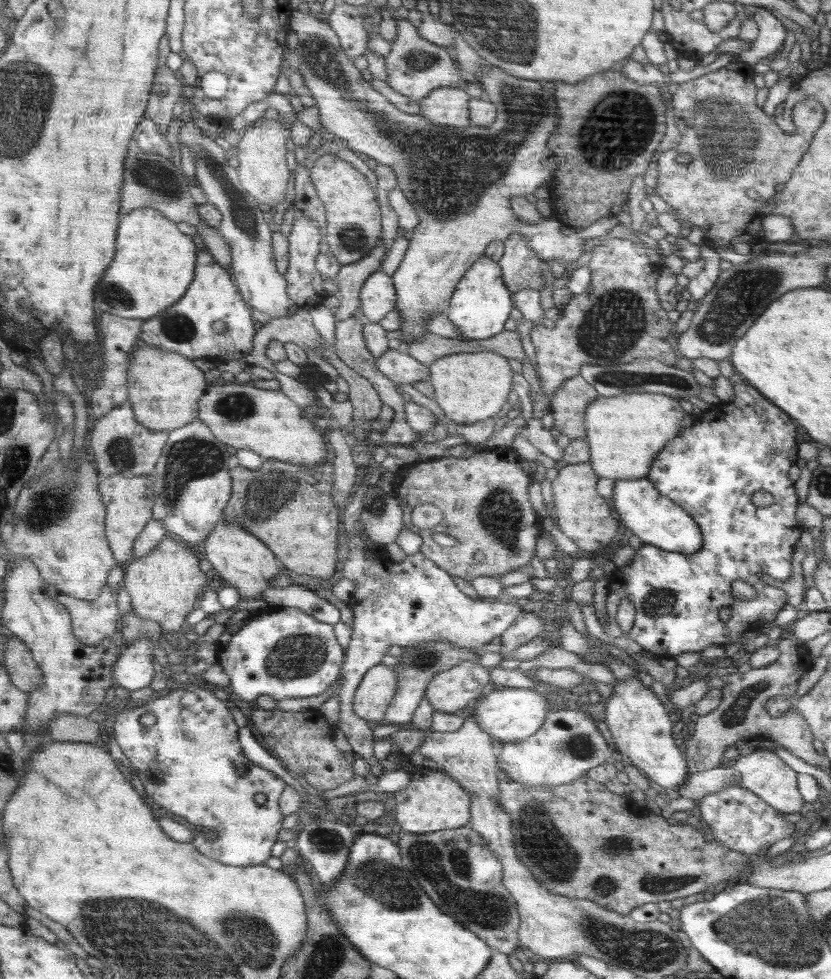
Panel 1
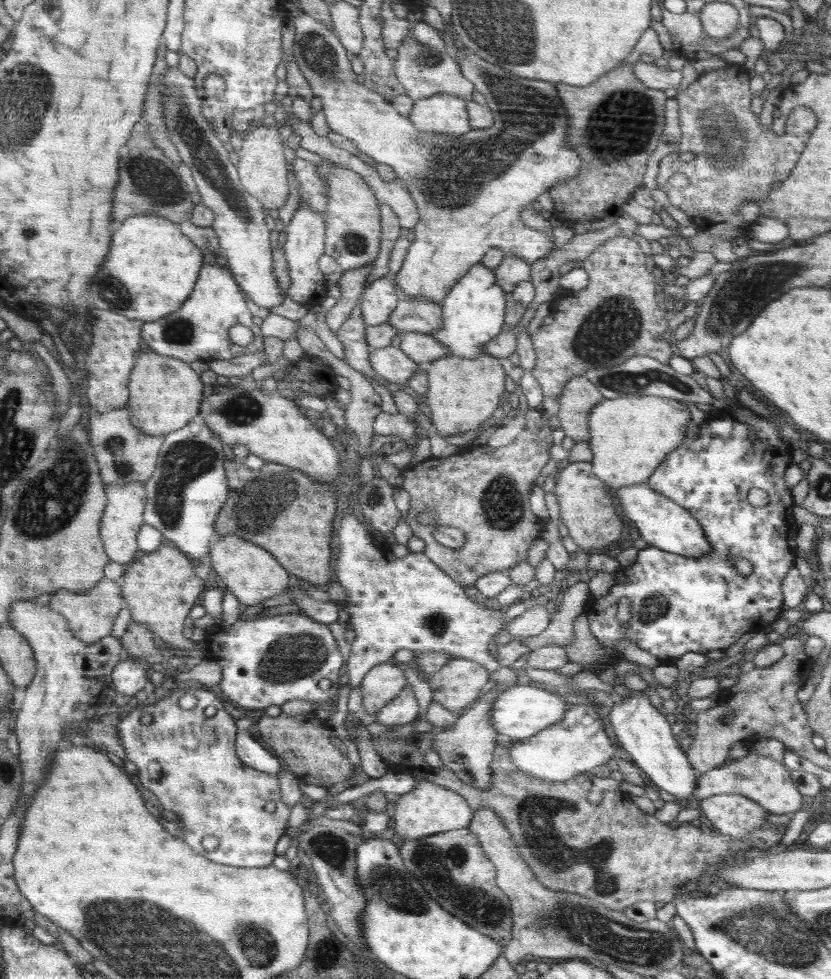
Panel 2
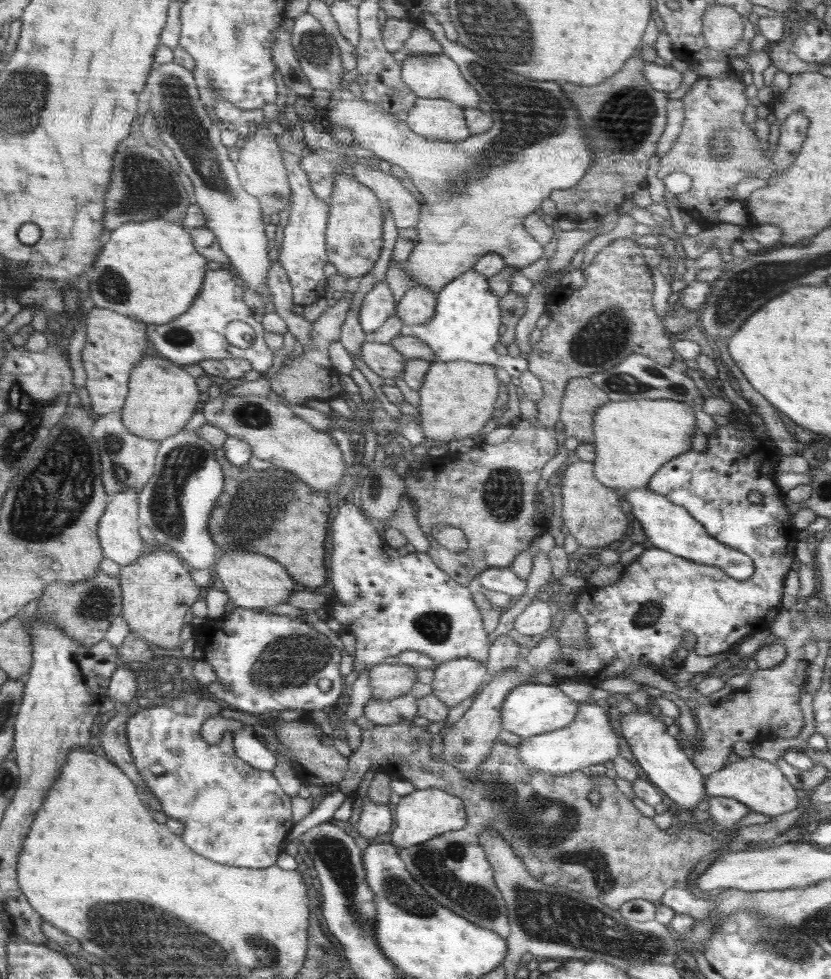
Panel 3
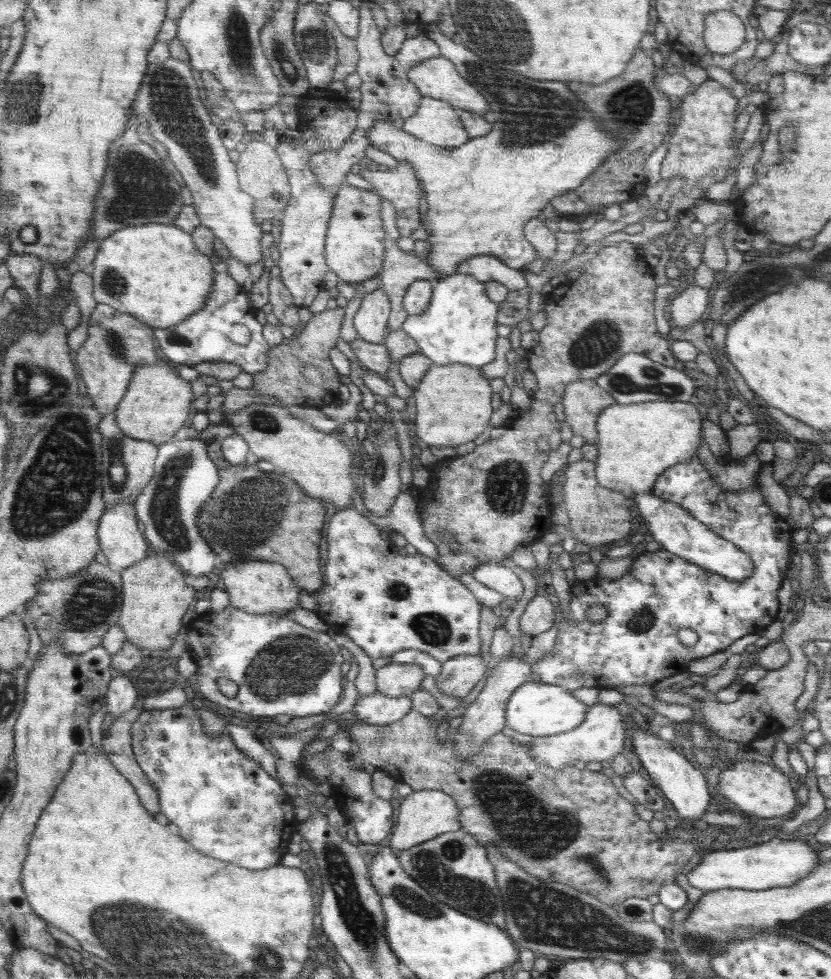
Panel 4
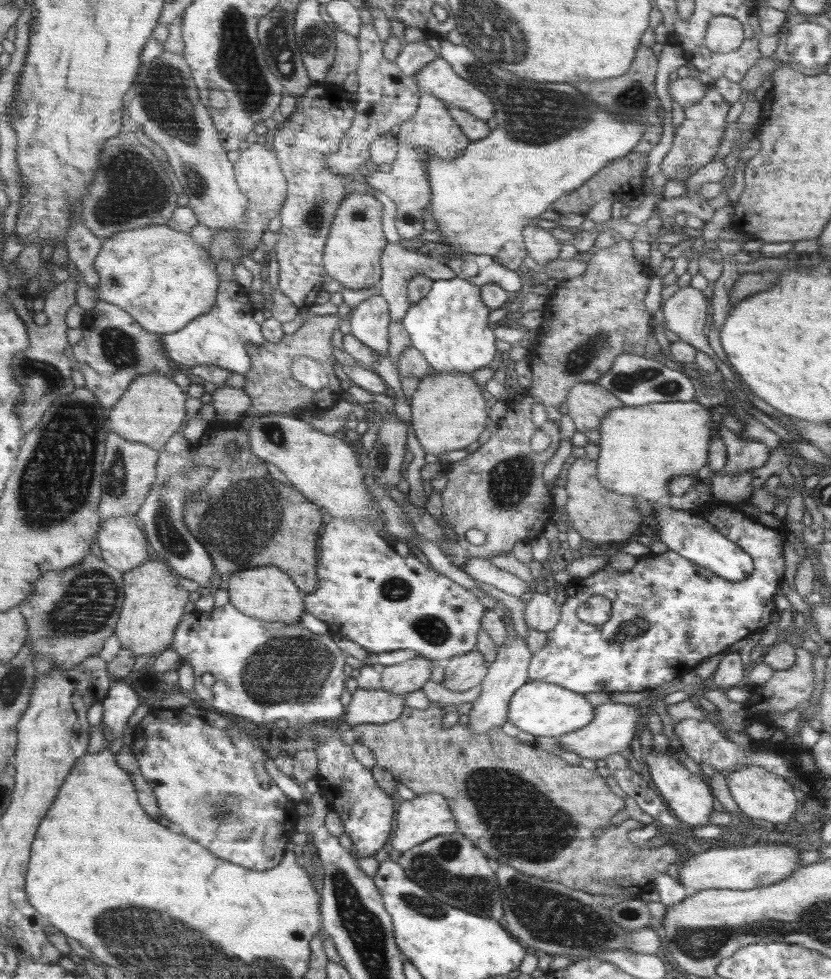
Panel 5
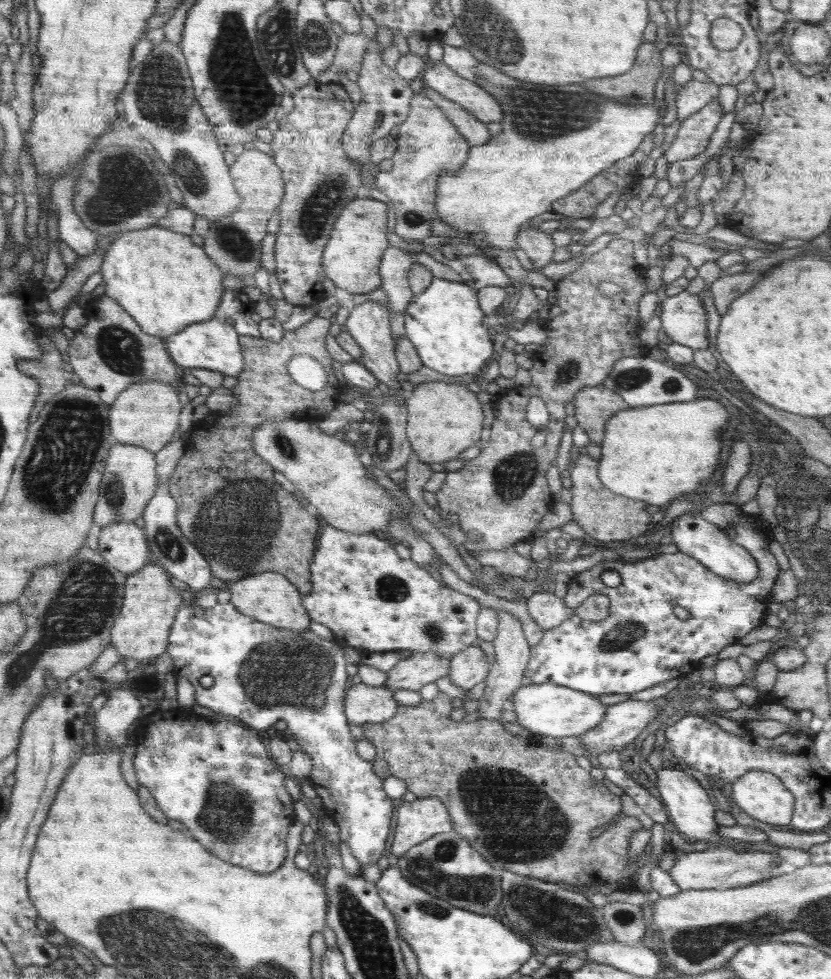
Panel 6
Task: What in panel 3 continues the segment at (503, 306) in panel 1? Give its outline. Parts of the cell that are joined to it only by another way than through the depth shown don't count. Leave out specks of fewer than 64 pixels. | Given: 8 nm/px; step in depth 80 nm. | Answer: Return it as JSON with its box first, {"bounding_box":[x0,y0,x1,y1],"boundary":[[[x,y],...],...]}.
{"bounding_box":[399,269,528,378],"boundary":[[[470,269],[449,282],[438,294],[434,316],[426,324],[404,325],[399,334],[417,336],[434,351],[434,360],[468,361],[476,364],[490,364],[504,368],[511,377],[518,378],[528,369],[528,359],[523,356],[502,356],[494,352],[500,328],[500,299],[492,290],[489,278],[476,269]]]}

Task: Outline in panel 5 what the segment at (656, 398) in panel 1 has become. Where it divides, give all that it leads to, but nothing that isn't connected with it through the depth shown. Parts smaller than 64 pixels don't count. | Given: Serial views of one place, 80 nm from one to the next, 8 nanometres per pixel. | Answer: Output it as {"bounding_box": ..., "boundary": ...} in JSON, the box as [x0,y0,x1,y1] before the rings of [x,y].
{"bounding_box":[598,402,714,502],"boundary":[[[659,402],[612,409],[602,420],[598,479],[618,494],[640,496],[648,502],[665,502],[667,482],[676,476],[700,476],[708,464],[708,446],[714,422],[710,406],[702,403]]]}

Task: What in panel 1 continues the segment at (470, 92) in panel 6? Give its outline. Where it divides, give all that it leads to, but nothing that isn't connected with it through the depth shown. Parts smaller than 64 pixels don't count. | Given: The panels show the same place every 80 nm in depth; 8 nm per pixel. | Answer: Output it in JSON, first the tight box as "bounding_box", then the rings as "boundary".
{"bounding_box":[378,5,469,102],"boundary":[[[388,5],[380,7],[381,10],[378,14],[384,10],[388,11],[390,17],[398,25],[398,34],[391,42],[390,52],[385,56],[388,79],[386,83],[392,90],[416,102],[422,101],[428,97],[428,94],[440,88],[462,88],[462,90],[466,90],[469,82],[462,79],[454,67],[454,61],[444,47],[419,36],[418,27],[412,26],[407,19],[398,16],[394,7]]]}

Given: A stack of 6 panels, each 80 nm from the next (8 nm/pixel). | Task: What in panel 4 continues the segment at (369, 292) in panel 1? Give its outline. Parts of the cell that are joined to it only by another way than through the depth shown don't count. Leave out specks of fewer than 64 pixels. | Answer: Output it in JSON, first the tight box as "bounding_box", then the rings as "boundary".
{"bounding_box":[353,288,391,344],"boundary":[[[381,288],[367,294],[354,315],[353,323],[362,340],[369,343],[384,344],[387,320],[391,313],[390,299]]]}

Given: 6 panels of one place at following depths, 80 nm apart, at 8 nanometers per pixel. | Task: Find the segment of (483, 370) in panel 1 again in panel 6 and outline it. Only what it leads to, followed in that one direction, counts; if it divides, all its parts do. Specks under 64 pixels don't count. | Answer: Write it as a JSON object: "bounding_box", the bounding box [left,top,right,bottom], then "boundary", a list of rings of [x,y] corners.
{"bounding_box":[406,381,482,464],"boundary":[[[430,381],[420,383],[406,398],[406,438],[410,442],[412,455],[422,464],[444,464],[458,460],[459,454],[478,444],[482,430],[482,406],[476,393],[466,385],[452,382]]]}

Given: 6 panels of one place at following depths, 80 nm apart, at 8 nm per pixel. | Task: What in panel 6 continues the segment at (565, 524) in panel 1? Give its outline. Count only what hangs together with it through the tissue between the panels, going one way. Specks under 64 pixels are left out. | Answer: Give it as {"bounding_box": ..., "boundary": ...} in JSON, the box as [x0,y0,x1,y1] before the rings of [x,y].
{"bounding_box":[570,455,650,543],"boundary":[[[580,455],[572,468],[570,509],[572,509],[574,522],[577,522],[585,534],[604,543],[612,540],[628,540],[632,536],[645,536],[644,532],[648,530],[650,524],[650,514],[644,510],[644,502],[608,490],[599,479],[598,471],[598,462],[587,455]]]}

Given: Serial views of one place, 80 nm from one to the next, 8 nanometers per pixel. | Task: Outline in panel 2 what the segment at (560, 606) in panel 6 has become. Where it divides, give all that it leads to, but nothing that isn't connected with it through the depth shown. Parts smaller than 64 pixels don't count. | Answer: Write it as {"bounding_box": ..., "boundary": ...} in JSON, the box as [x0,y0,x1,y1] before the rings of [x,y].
{"bounding_box":[506,605,553,641],"boundary":[[[537,605],[516,616],[506,627],[514,641],[538,636],[549,625],[553,607]]]}

